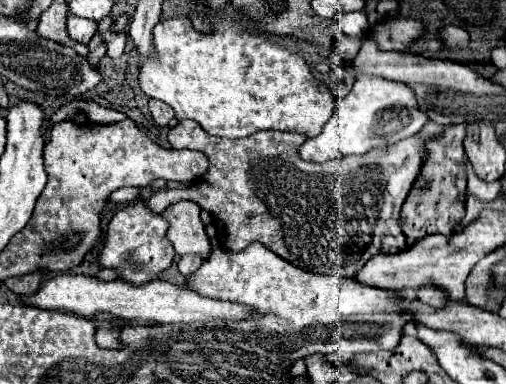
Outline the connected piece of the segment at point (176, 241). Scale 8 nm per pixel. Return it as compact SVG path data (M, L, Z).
M179 200L161 212L161 216L169 222L167 238L179 256L197 254L205 260L211 252L211 244L199 214L201 206L191 200Z

